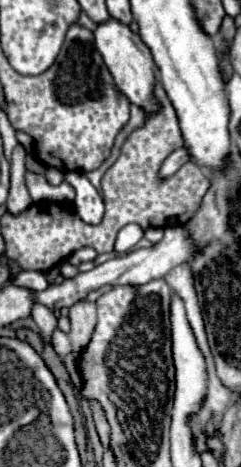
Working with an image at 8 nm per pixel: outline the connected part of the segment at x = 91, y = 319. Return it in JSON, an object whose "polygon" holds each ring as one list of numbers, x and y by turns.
{"polygon":[[78,301,76,305,70,307,70,321,72,321,72,331,68,333,68,337,72,341,72,349,84,351,86,343,90,343,90,335,94,333,96,305]]}

